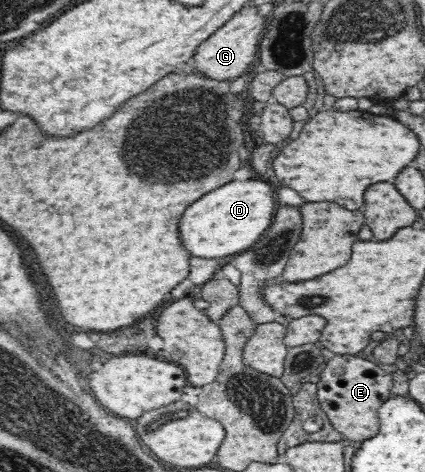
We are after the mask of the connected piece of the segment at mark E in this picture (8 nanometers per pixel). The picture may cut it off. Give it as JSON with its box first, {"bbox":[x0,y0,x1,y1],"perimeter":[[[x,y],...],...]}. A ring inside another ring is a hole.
{"bbox":[316,355,393,443],"perimeter":[[[357,355],[333,356],[327,361],[325,368],[320,373],[319,382],[316,383],[318,402],[324,417],[330,420],[331,426],[335,427],[337,432],[344,436],[344,439],[360,443],[377,434],[380,427],[378,410],[385,400],[391,398],[391,388],[393,388],[391,375],[369,359],[363,359]]]}

